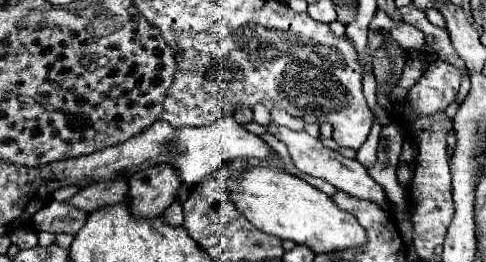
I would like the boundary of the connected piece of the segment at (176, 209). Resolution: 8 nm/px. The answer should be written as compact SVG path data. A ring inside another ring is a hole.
M173 203L173 205L161 215L161 219L163 219L167 225L171 225L171 227L183 225L183 207L181 207L181 203Z

